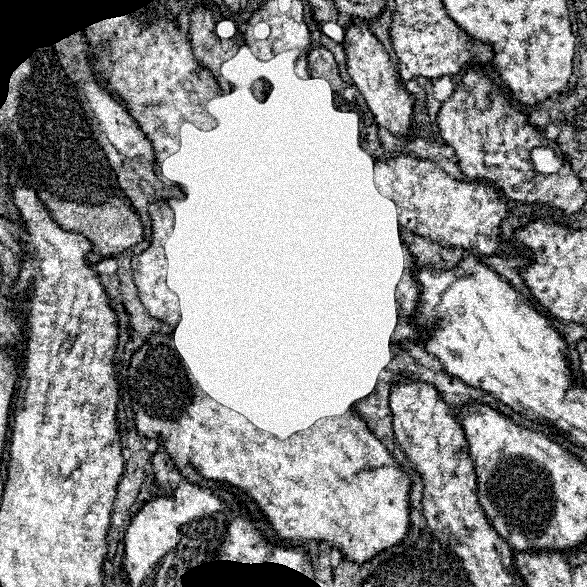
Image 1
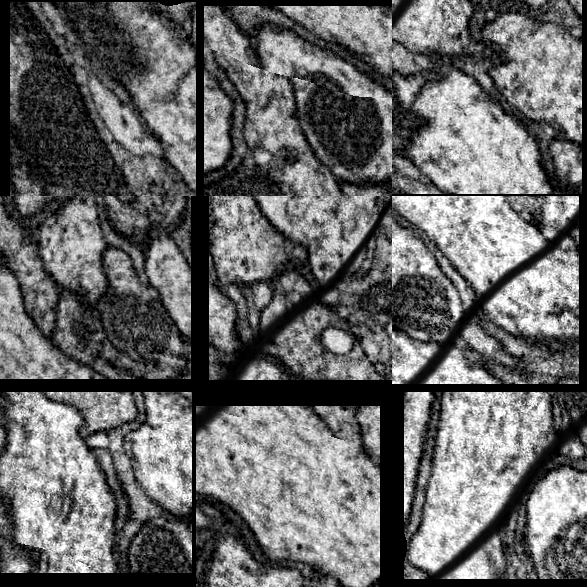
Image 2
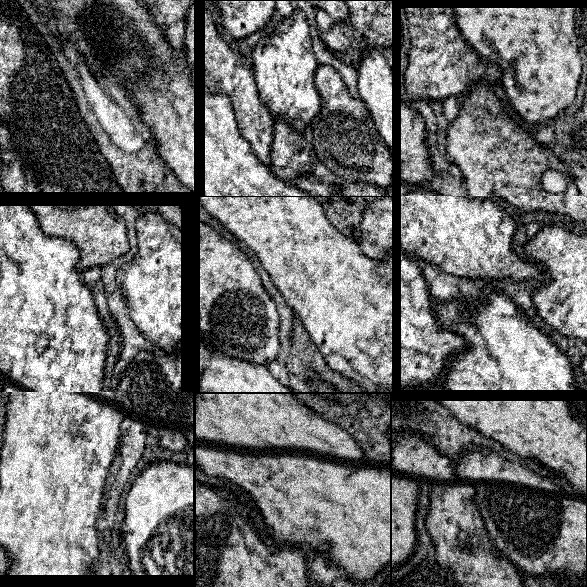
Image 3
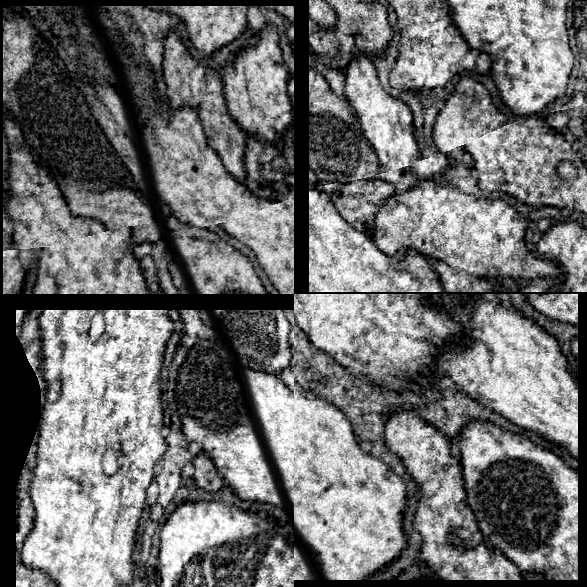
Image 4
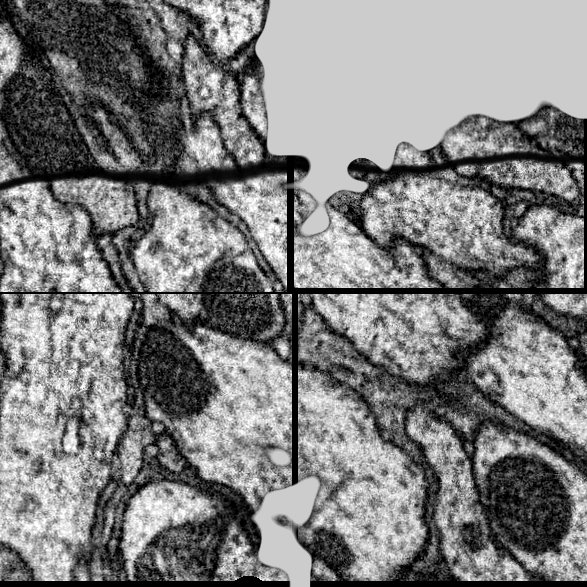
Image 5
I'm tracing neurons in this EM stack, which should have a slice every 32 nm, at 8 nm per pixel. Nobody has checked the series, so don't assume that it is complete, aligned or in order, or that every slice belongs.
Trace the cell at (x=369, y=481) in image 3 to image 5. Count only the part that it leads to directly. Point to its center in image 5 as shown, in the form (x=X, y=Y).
(x=309, y=454)

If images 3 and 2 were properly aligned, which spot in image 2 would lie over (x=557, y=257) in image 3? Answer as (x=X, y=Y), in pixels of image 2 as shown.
(x=516, y=40)

